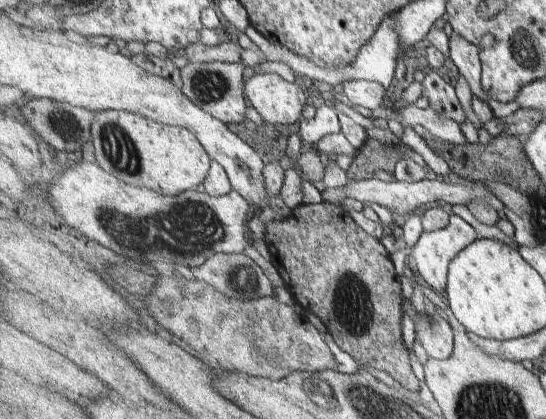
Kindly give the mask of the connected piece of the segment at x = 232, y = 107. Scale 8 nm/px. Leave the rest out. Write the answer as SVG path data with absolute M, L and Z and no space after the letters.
M215 61L210 63L188 63L181 69L183 76L183 92L187 98L204 107L215 118L221 119L225 124L246 123L245 110L247 110L247 98L245 98L245 81L250 69L243 63L224 63Z

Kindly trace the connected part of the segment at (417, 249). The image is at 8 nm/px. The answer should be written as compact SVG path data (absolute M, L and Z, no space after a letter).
M451 214L447 228L436 231L423 230L414 248L410 250L410 255L418 269L419 278L427 283L433 291L442 294L448 285L448 272L453 259L477 239L475 228L457 214Z

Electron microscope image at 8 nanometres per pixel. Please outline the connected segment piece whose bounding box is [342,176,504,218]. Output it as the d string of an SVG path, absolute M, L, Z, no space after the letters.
M430 177L421 182L408 183L405 181L383 182L378 179L355 180L347 183L342 188L349 197L361 201L365 205L379 204L386 207L392 214L398 213L403 218L407 214L412 214L417 208L425 207L429 202L438 202L445 206L455 206L455 204L471 204L475 200L483 200L487 204L491 204L495 210L503 210L503 202L481 183L475 182L475 186L465 186L465 184L450 184L441 178Z

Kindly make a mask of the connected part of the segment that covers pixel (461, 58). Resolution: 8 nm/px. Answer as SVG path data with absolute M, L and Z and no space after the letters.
M452 34L449 38L450 56L458 68L458 72L471 84L473 94L479 98L489 98L489 94L483 90L482 60L480 48L467 42L463 36Z

